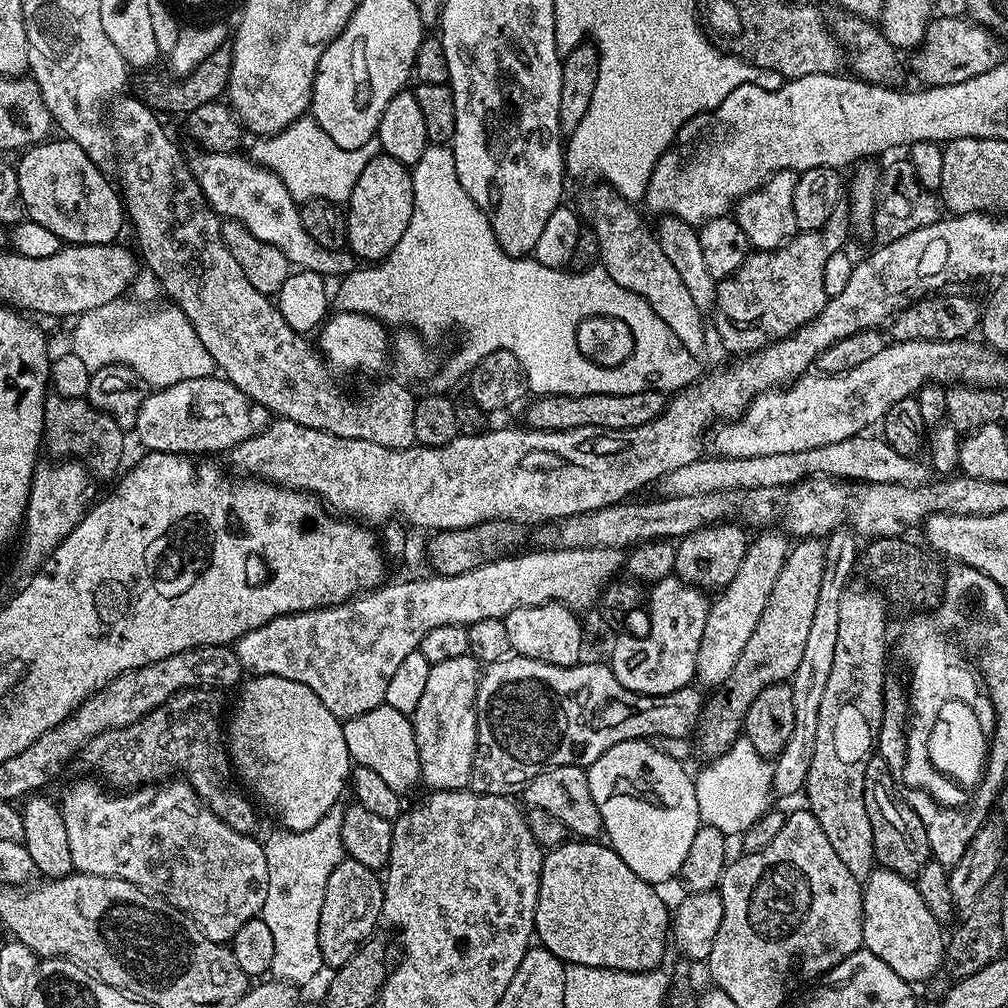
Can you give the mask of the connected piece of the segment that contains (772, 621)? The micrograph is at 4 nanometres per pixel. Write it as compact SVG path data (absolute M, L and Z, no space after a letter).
M804 538L791 545L782 574L778 574L778 582L774 582L770 602L766 602L766 610L762 610L762 618L758 618L758 626L754 626L754 634L746 644L746 650L742 650L738 666L734 666L730 678L724 680L724 696L716 696L713 700L711 697L704 705L698 737L706 757L721 756L735 740L741 739L746 712L754 698L758 698L766 686L791 681L798 670L810 626L814 626L814 610L818 607L818 592L826 567L825 549L825 541L820 538Z

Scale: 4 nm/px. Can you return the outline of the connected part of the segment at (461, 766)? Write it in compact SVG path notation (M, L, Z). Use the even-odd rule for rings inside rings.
M471 654L462 658L450 658L447 662L438 662L432 666L430 670L430 679L426 682L426 694L422 694L421 700L418 702L415 712L411 713L410 719L413 726L414 738L417 740L418 758L421 760L421 777L423 783L429 784L429 789L442 791L450 791L452 789L467 789L472 783L472 768L477 767L476 763L476 695L480 686L480 673L482 665L479 660L475 660Z

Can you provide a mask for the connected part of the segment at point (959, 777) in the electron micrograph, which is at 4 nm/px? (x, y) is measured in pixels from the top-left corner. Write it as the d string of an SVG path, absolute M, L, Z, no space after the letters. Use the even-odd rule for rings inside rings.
M948 698L942 704L936 704L936 724L932 727L930 738L926 740L926 750L934 770L940 770L952 779L948 783L953 787L950 805L960 806L965 803L964 788L975 789L984 778L985 764L988 760L988 747L984 745L980 734L980 708L962 698Z

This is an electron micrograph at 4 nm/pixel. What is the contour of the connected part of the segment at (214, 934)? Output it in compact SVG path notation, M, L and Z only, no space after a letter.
M172 778L159 786L144 786L127 794L112 794L116 796L100 792L101 785L93 780L78 781L65 794L64 800L59 801L76 872L125 880L152 894L161 892L164 895L161 897L183 910L204 931L206 938L222 945L231 942L246 922L263 913L266 886L270 882L263 843L259 839L256 841L255 835L226 826L226 822L222 822L222 818L218 818L218 814L201 801L187 780Z

